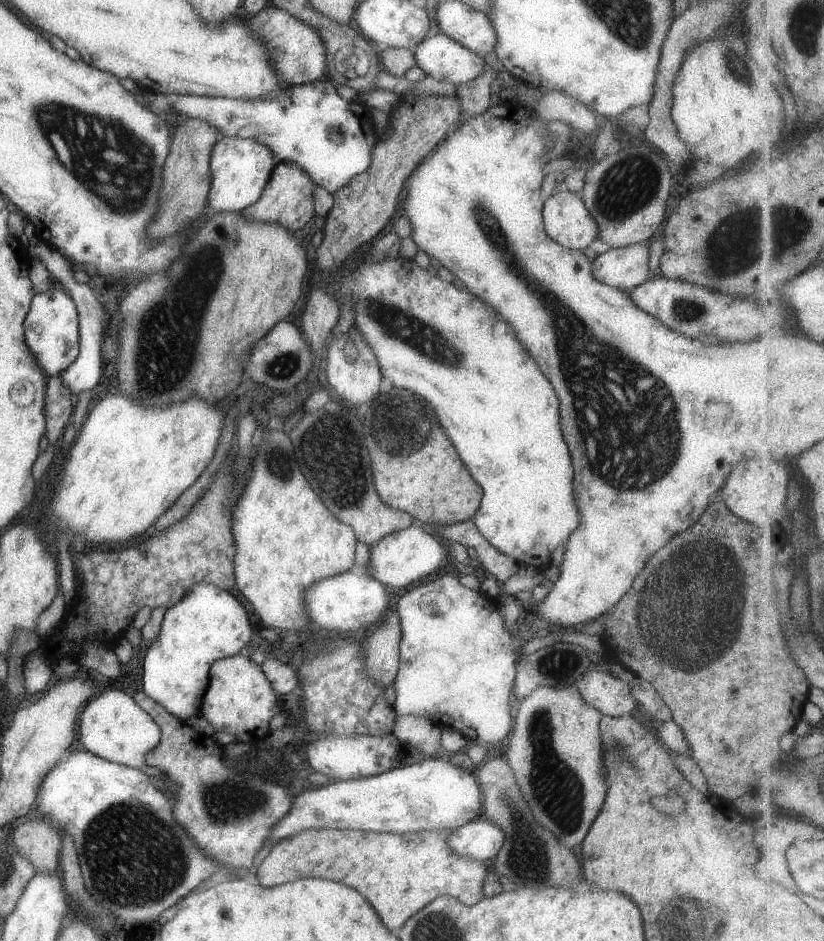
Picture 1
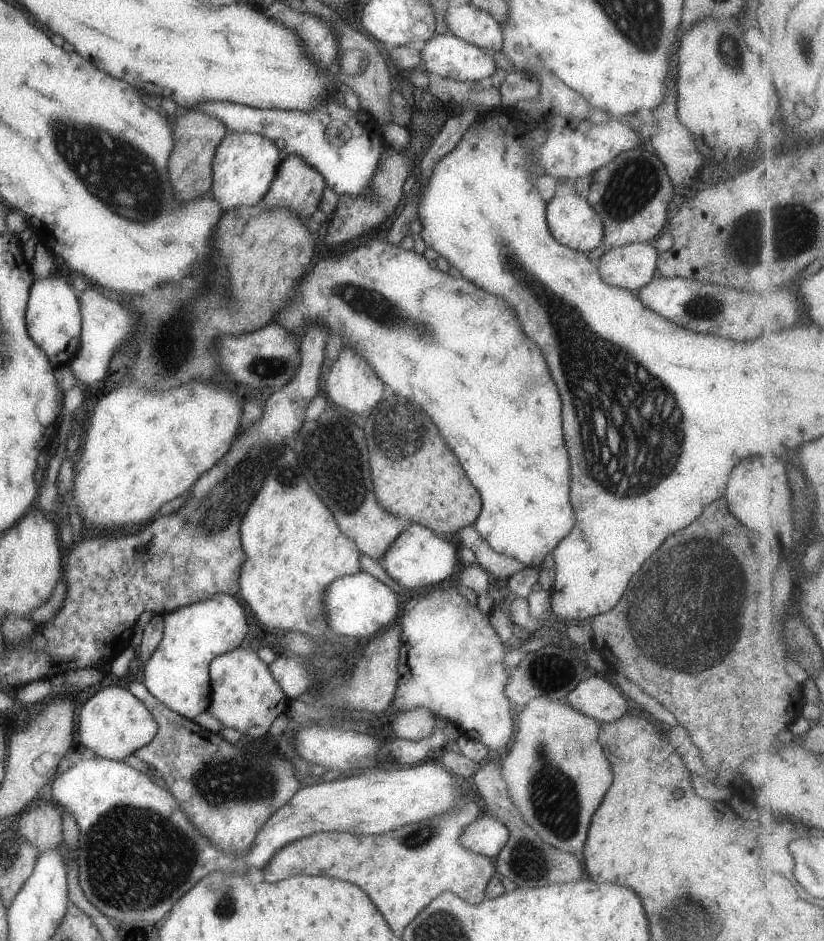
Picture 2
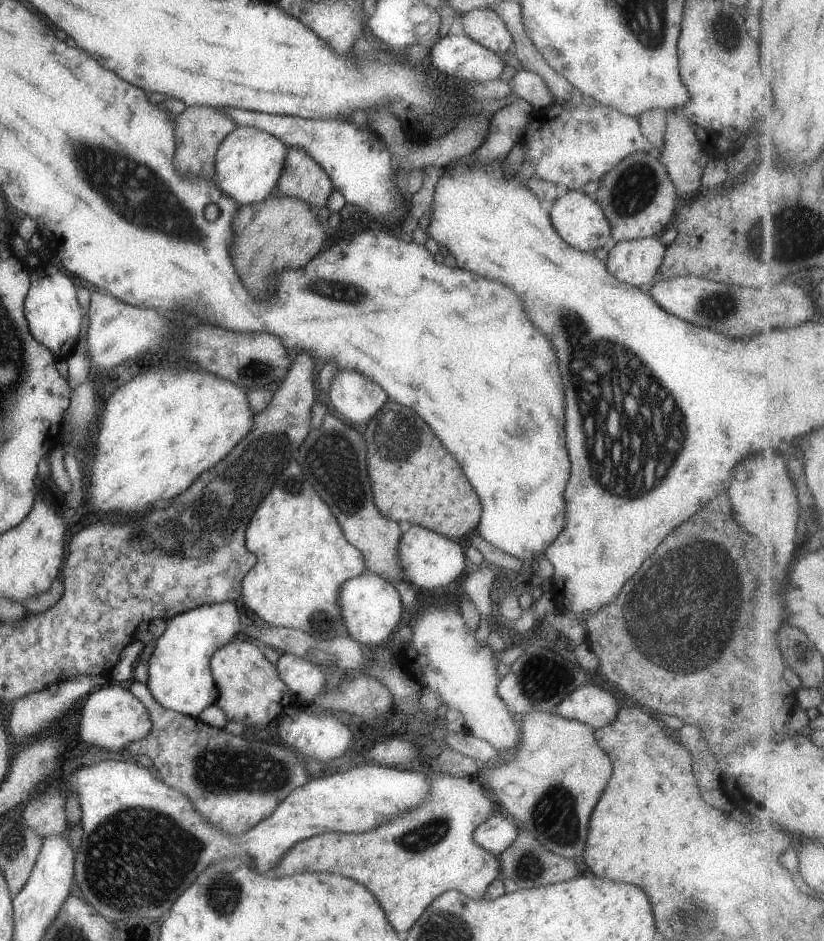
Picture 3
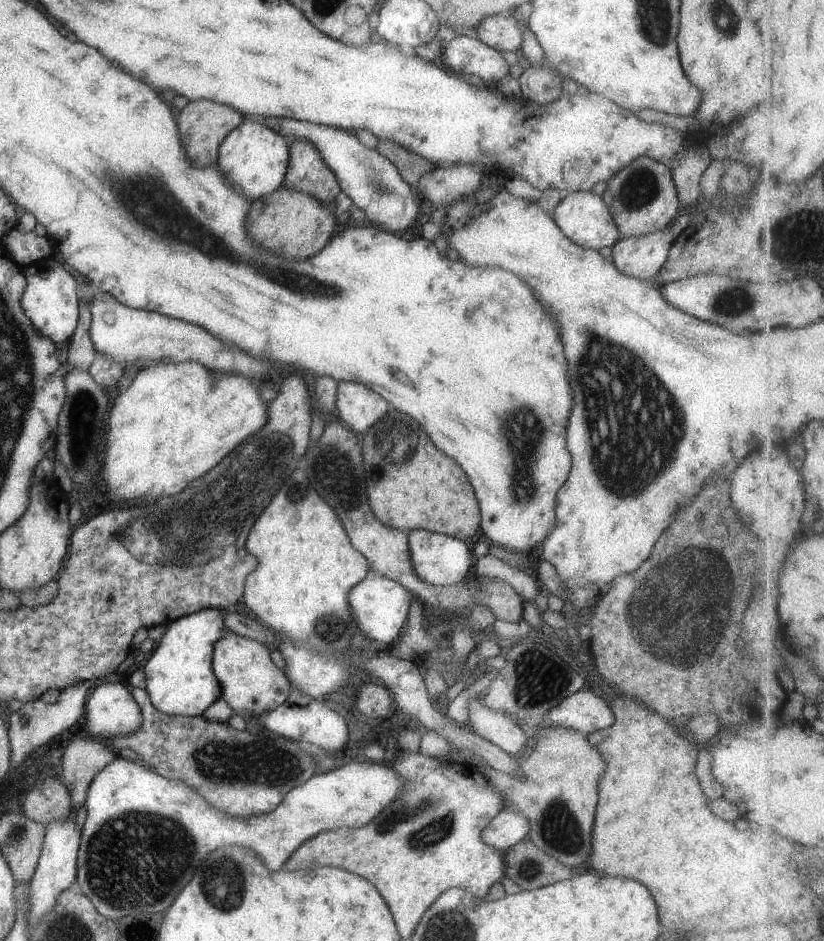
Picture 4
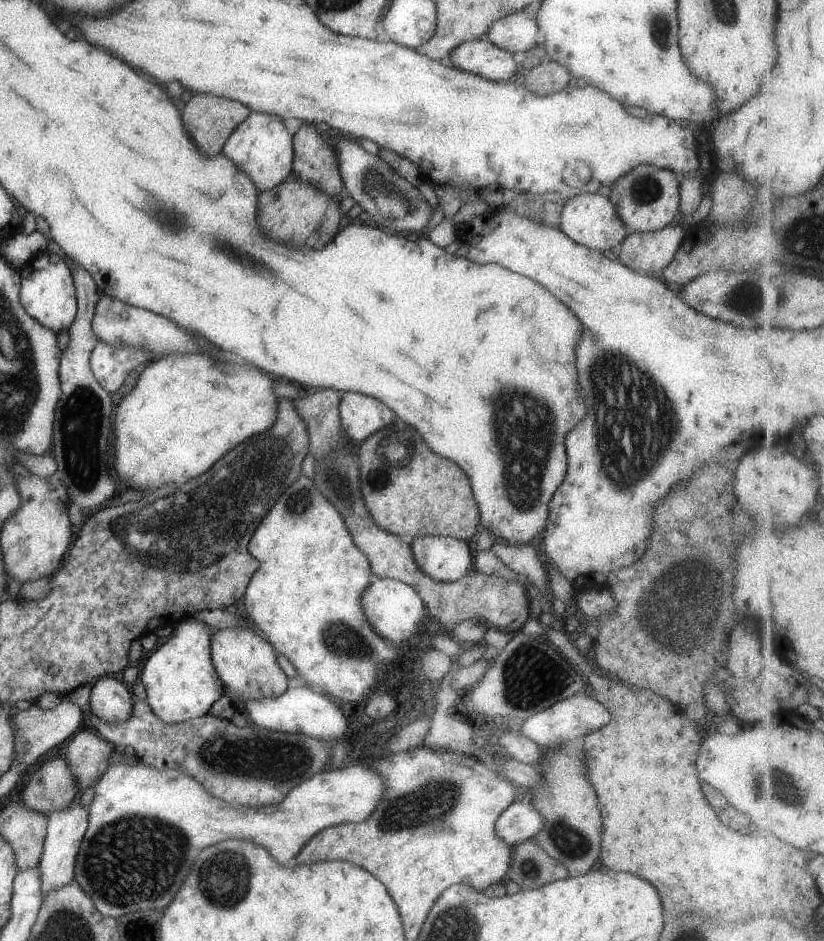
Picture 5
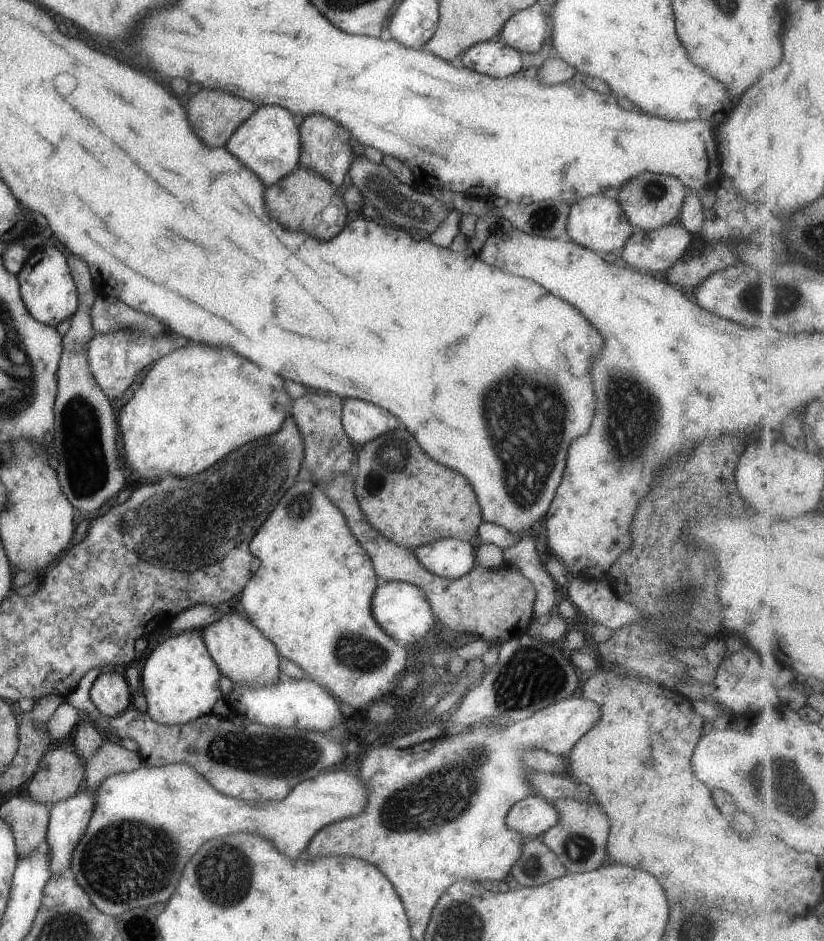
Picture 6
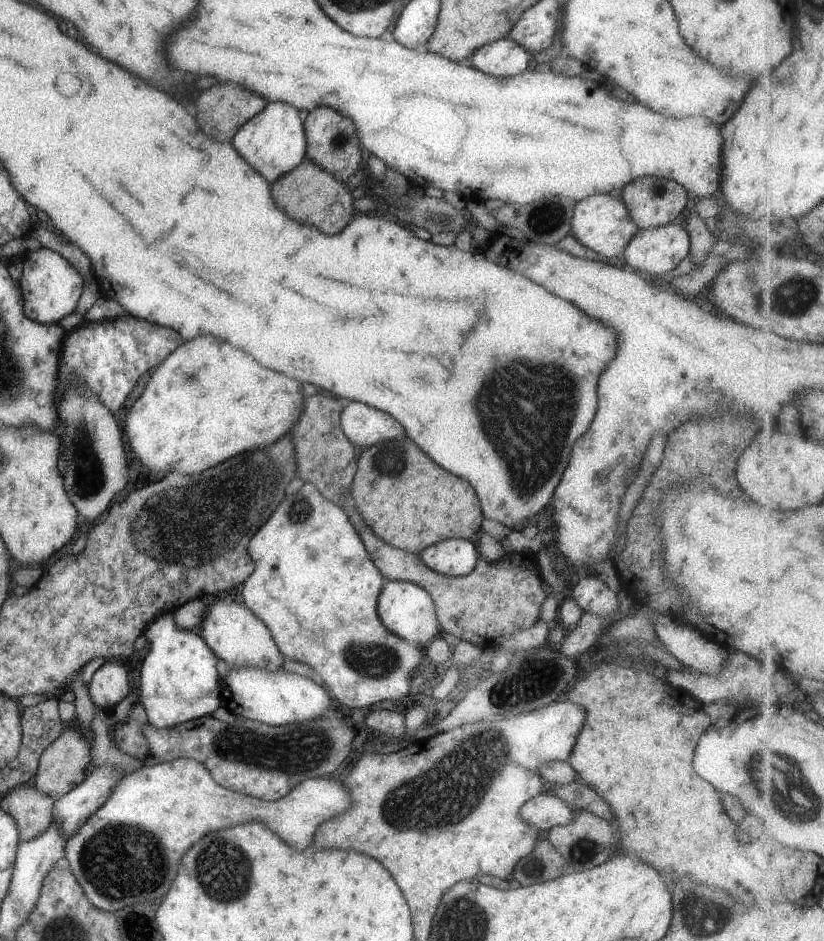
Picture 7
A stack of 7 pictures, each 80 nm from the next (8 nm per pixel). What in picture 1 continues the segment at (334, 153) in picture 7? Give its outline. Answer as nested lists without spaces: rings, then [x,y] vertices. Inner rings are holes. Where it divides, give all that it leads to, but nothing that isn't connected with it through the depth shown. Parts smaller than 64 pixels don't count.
[[[276,163],[261,191],[261,196],[253,204],[241,209],[240,215],[248,221],[277,223],[294,234],[297,230],[301,230],[314,215],[312,192],[315,187],[309,175],[295,163]]]

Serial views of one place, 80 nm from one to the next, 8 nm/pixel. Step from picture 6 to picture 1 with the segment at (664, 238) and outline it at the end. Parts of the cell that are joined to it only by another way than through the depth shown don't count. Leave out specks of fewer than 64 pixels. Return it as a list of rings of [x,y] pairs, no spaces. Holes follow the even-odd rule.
[[[644,243],[610,248],[590,262],[591,274],[597,282],[622,291],[635,288],[648,276],[647,250]]]

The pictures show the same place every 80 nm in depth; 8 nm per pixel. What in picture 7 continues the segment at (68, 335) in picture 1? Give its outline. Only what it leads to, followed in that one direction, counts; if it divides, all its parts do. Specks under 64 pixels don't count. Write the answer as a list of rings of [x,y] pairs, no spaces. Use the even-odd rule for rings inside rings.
[[[44,247],[21,257],[21,268],[23,269],[18,286],[22,292],[23,314],[37,323],[53,325],[59,319],[73,313],[82,293],[82,277],[77,274],[73,266],[57,252]]]

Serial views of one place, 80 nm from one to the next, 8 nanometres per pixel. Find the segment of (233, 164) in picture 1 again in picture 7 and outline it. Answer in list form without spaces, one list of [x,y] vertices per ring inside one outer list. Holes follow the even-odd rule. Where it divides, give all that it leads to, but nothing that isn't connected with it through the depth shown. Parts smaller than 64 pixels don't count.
[[[276,101],[267,103],[260,112],[249,118],[230,142],[234,150],[241,154],[241,158],[271,184],[304,160],[304,135],[303,122],[298,111],[289,104]]]

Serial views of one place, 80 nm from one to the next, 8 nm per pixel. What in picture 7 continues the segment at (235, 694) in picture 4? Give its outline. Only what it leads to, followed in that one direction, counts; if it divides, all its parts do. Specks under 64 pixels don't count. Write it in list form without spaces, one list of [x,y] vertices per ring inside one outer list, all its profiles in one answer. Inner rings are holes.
[[[223,595],[211,597],[201,620],[201,636],[209,650],[230,668],[253,667],[274,671],[282,666],[279,652],[269,629],[243,605],[227,601]]]

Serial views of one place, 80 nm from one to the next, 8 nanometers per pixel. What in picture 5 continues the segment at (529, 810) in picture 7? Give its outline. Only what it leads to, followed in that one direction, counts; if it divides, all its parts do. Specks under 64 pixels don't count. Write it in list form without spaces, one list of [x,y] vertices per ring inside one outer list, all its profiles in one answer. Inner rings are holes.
[[[518,797],[495,819],[494,834],[513,848],[521,841],[531,840],[541,825],[540,813]]]

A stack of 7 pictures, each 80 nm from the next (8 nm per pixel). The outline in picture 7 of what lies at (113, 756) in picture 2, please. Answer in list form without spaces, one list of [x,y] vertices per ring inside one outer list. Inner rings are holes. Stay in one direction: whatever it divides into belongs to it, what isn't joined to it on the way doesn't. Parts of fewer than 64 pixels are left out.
[[[105,660],[93,673],[86,687],[91,702],[97,709],[101,711],[113,709],[129,692],[129,682],[123,662]]]

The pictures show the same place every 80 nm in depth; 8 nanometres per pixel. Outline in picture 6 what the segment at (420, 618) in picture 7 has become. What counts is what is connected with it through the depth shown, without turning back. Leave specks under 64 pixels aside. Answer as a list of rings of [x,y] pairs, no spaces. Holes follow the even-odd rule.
[[[400,581],[379,582],[370,599],[371,614],[377,625],[395,641],[408,647],[424,638],[436,626],[431,606],[425,594],[410,583]]]

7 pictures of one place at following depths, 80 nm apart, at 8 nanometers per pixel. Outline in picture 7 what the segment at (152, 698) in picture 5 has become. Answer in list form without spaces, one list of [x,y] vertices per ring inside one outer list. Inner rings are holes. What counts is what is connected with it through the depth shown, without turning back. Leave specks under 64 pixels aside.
[[[172,613],[153,619],[143,634],[149,649],[139,670],[138,702],[143,705],[146,722],[162,729],[211,715],[222,704],[221,680],[215,671],[216,656],[205,641],[193,632],[180,629]]]

